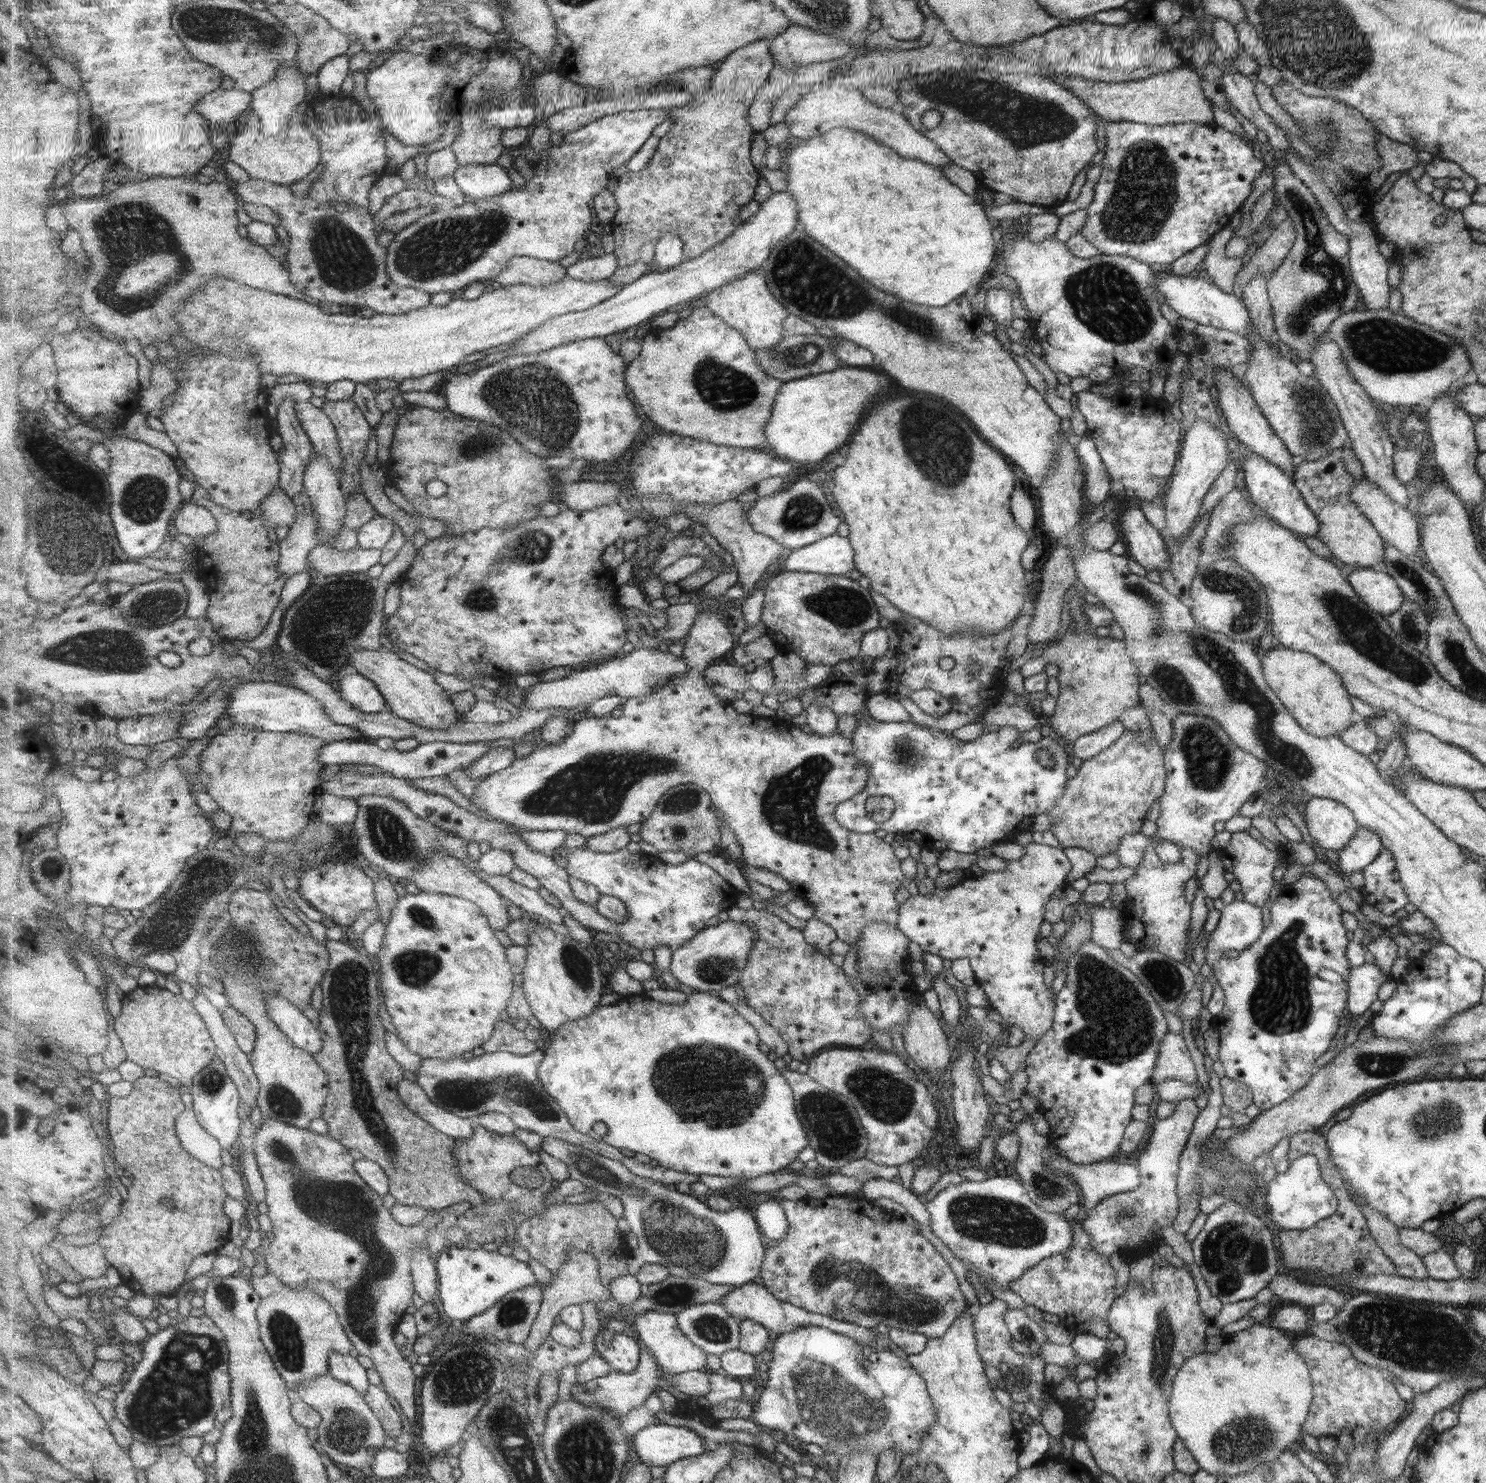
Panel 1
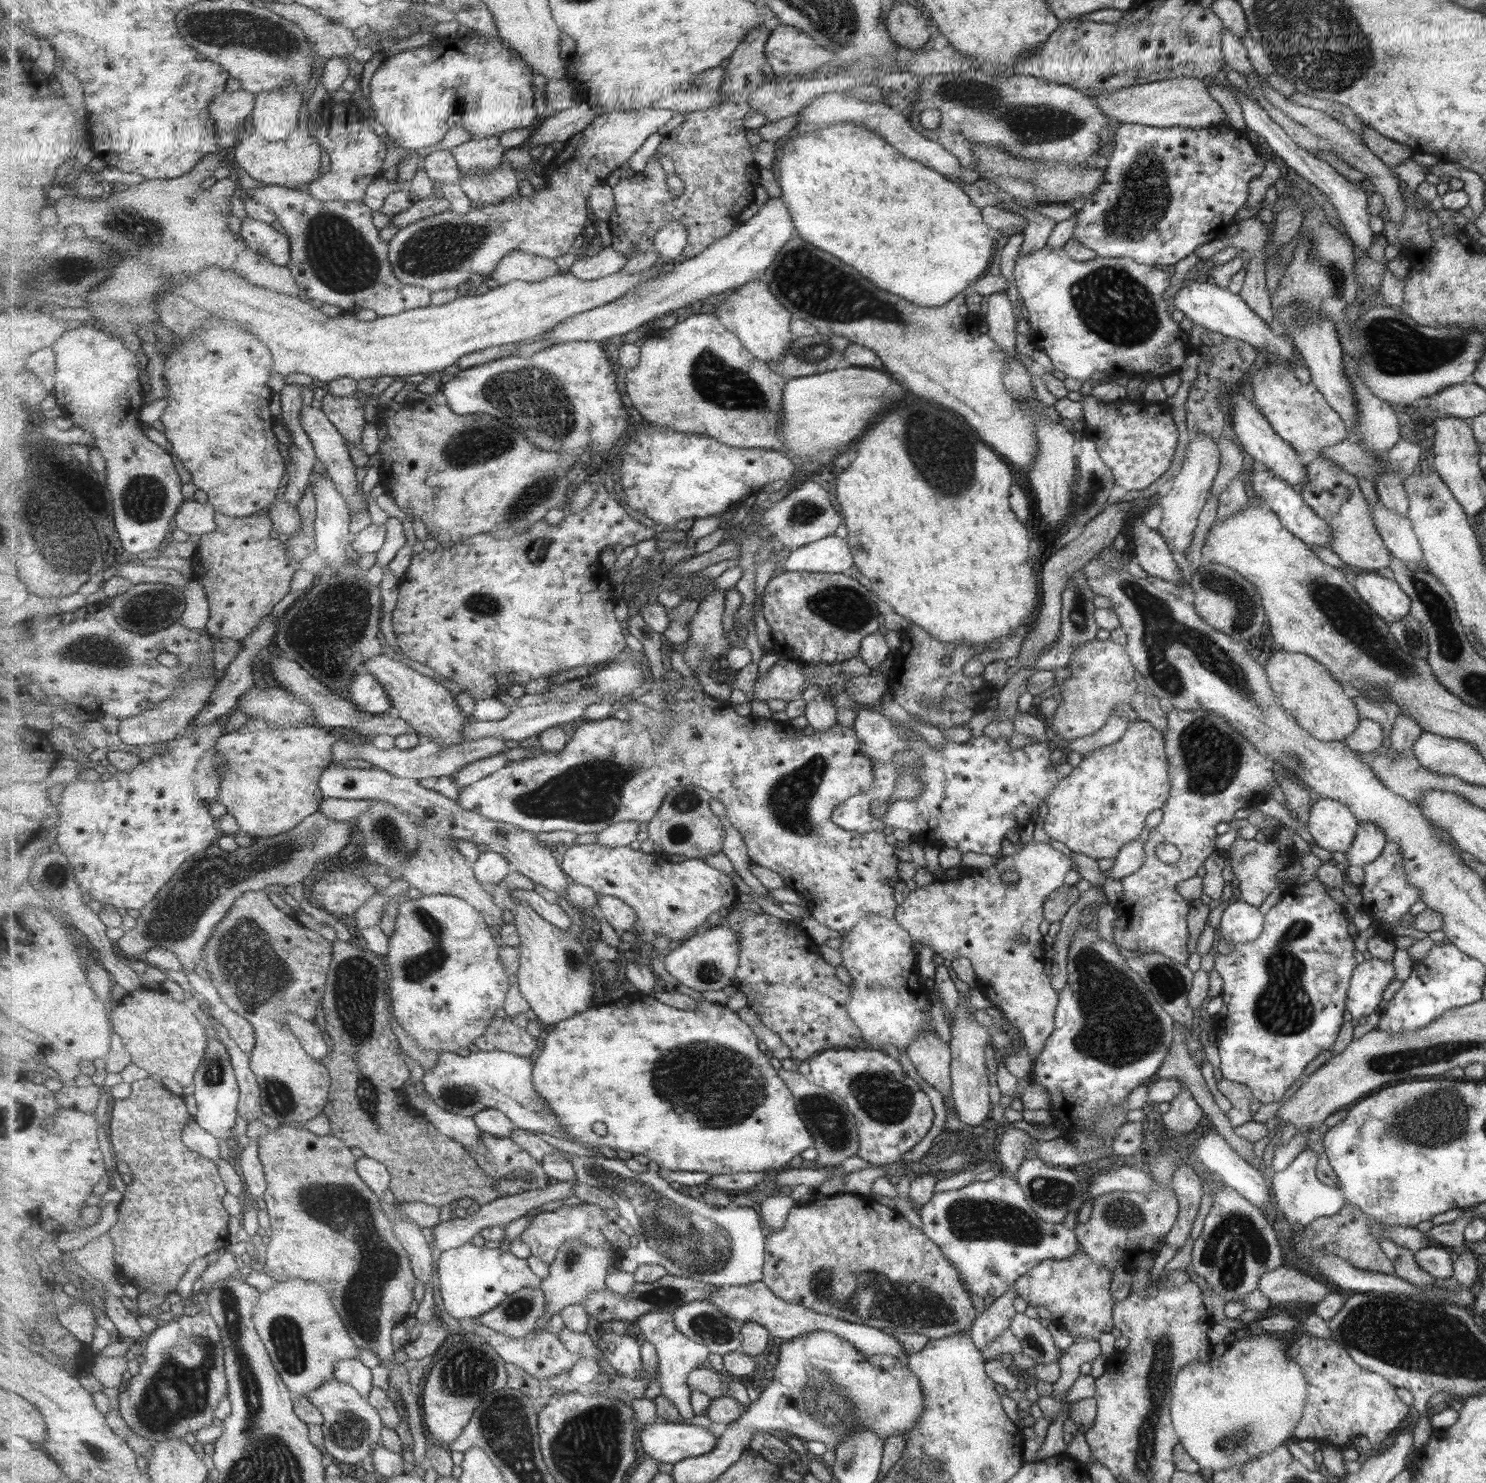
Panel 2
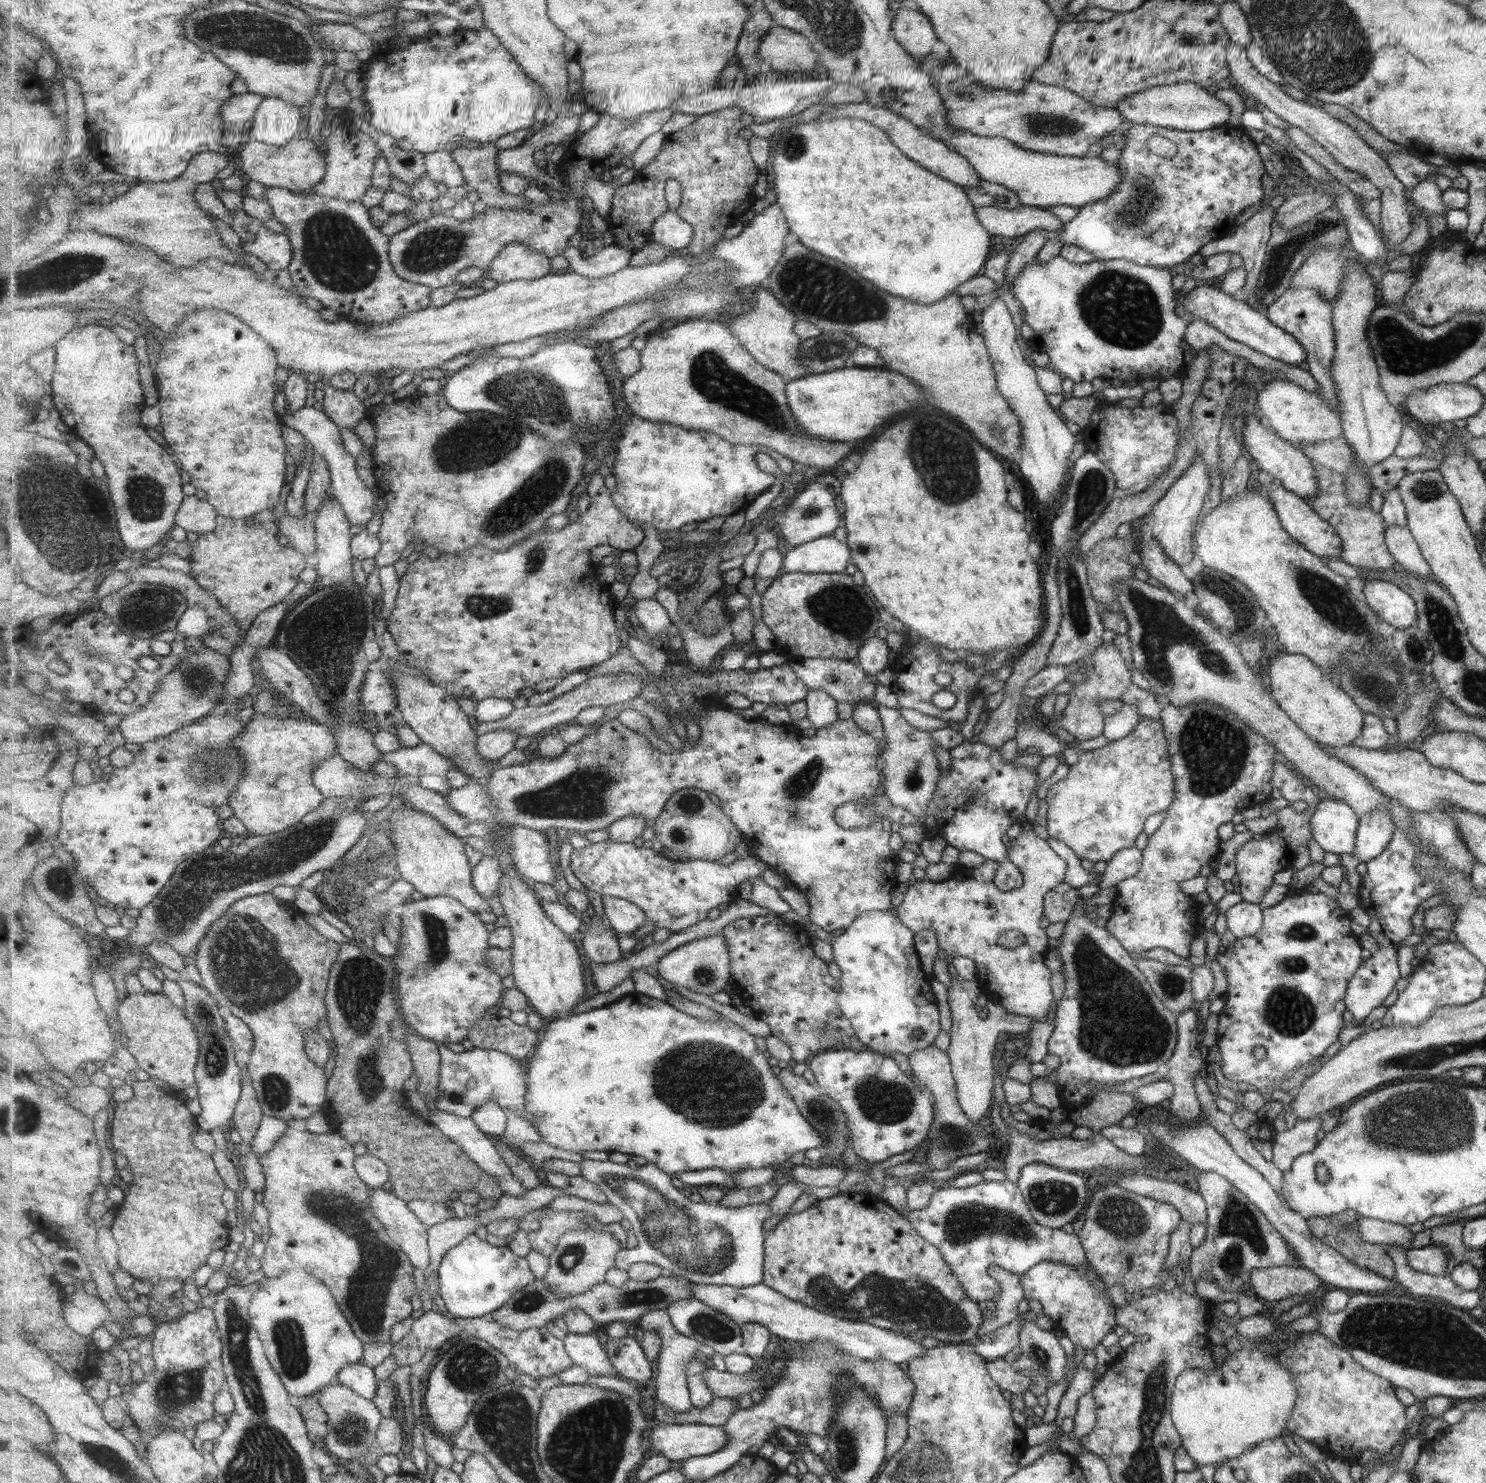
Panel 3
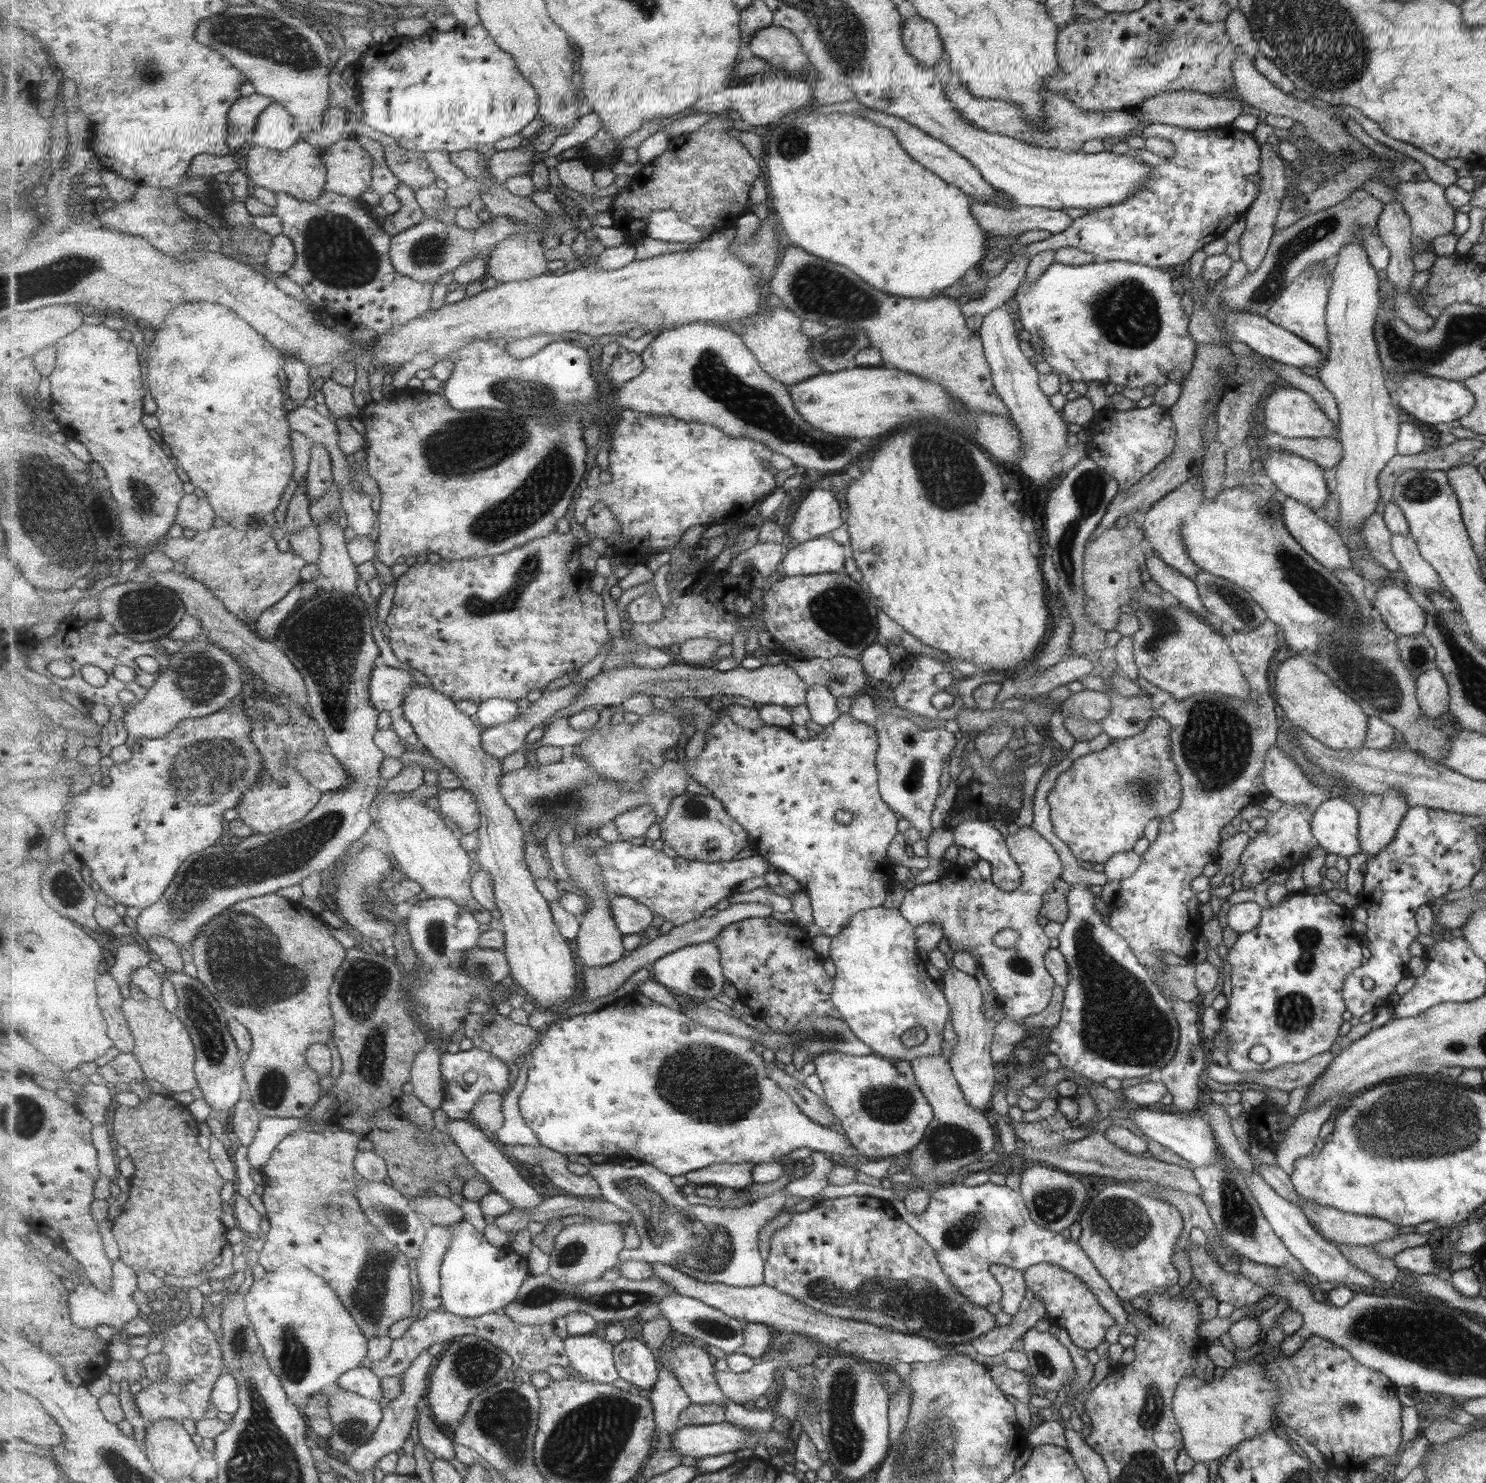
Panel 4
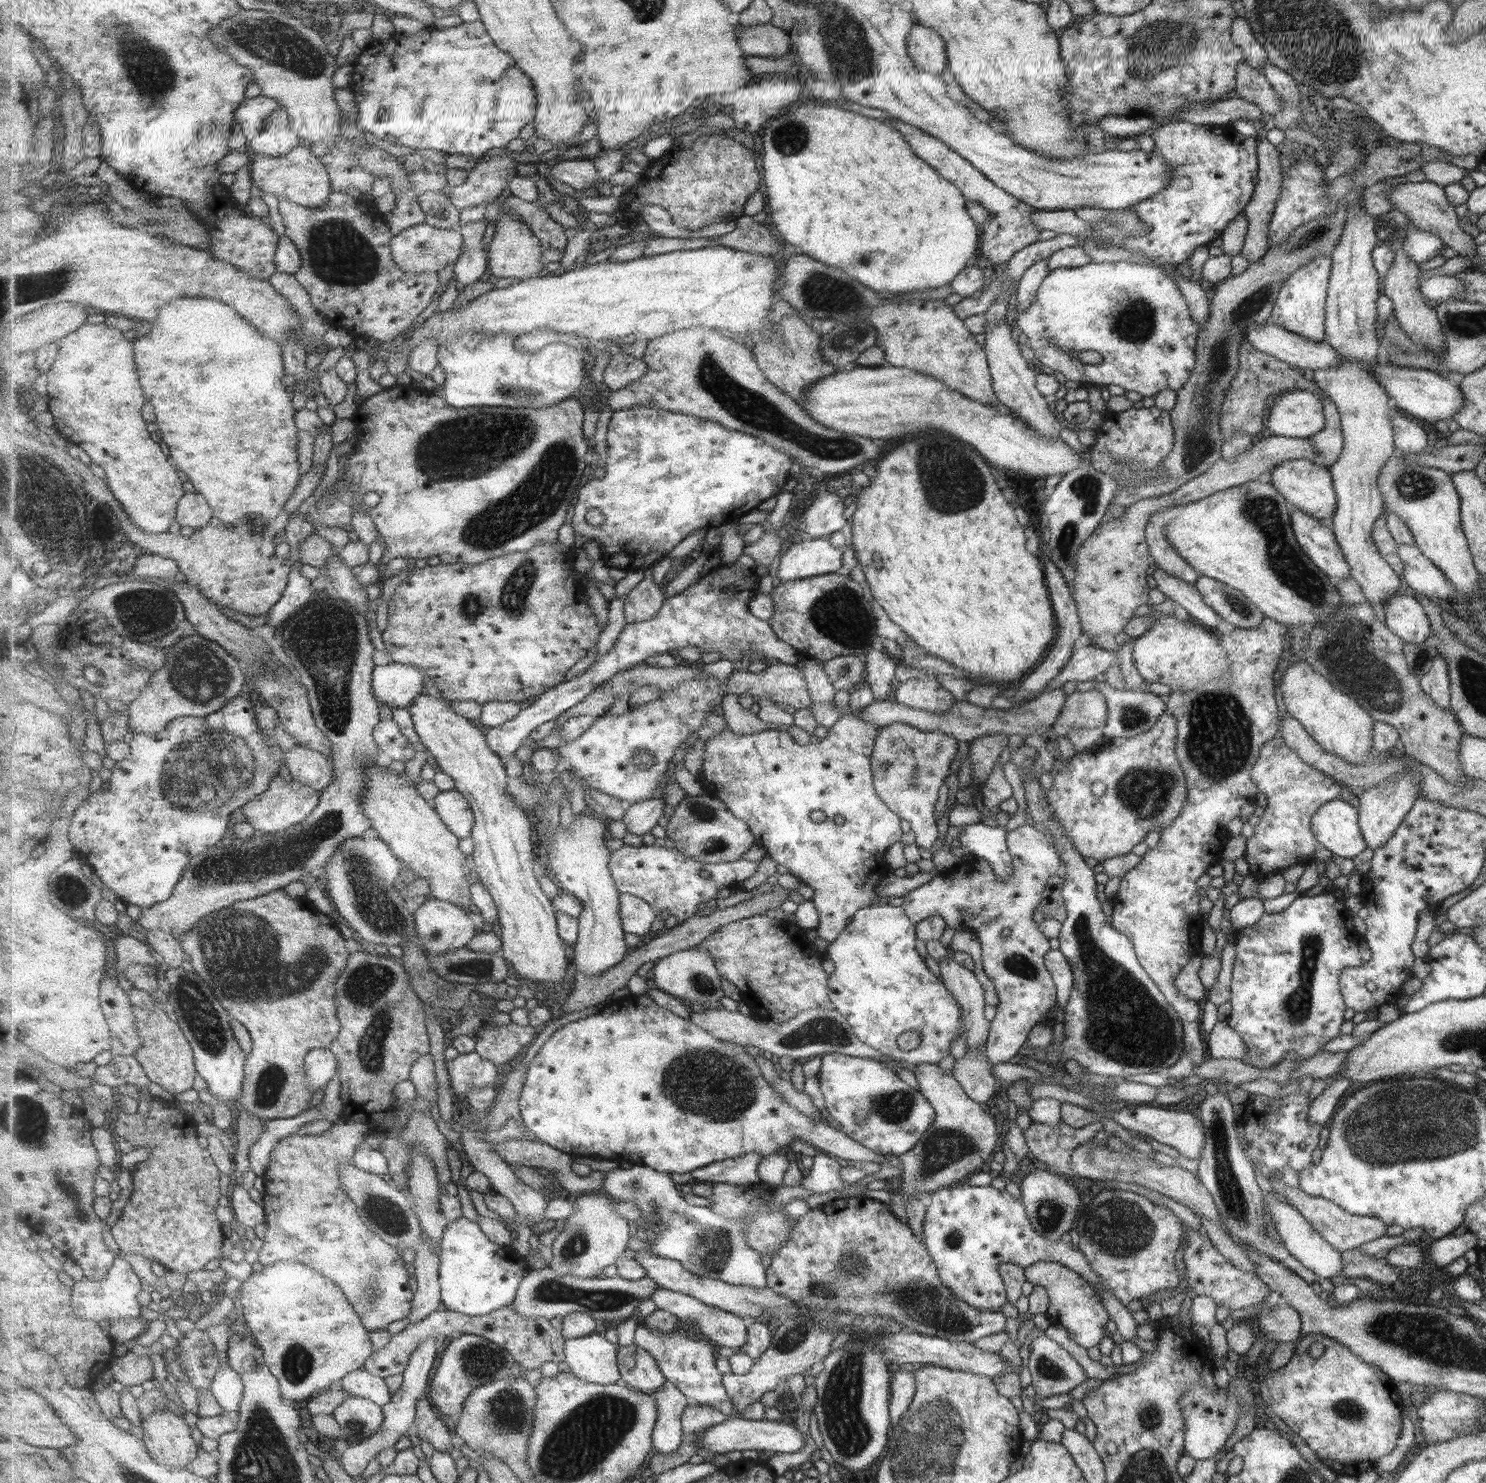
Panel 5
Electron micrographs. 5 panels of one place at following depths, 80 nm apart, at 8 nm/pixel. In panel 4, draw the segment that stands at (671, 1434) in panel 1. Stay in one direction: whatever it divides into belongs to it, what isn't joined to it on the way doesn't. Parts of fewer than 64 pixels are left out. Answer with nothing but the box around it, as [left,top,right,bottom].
[669,1422,791,1459]

